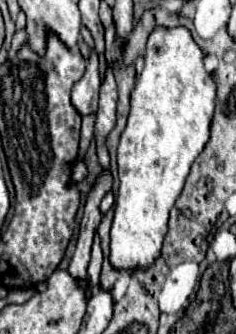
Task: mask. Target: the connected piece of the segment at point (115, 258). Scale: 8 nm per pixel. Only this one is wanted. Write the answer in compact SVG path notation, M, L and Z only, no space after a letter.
M154 27L146 41L144 69L136 75L130 95L130 115L118 145L118 177L120 189L116 197L116 213L110 231L110 263L116 269L146 269L160 257L162 241L168 231L168 213L182 193L190 165L204 149L210 137L210 123L214 115L216 85L214 75L204 69L204 53L186 27Z

